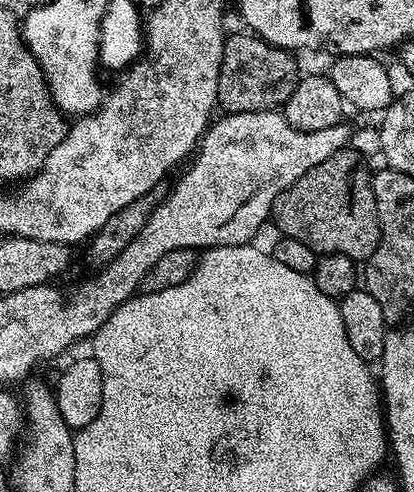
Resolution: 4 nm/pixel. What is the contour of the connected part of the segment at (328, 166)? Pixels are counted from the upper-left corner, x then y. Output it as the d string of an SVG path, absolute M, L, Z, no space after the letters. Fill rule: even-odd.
M346 148L335 152L335 156L327 156L327 160L323 160L323 164L315 164L315 168L311 168L303 176L299 176L299 180L295 180L295 184L291 184L286 190L278 196L275 203L275 222L277 218L277 226L281 229L280 233L291 240L299 240L299 244L307 244L307 248L311 248L318 256L322 254L342 254L354 260L368 260L373 255L375 248L381 239L381 225L379 224L379 216L377 215L377 205L375 204L375 192L373 191L373 174L371 170L365 167L366 159L356 151Z

